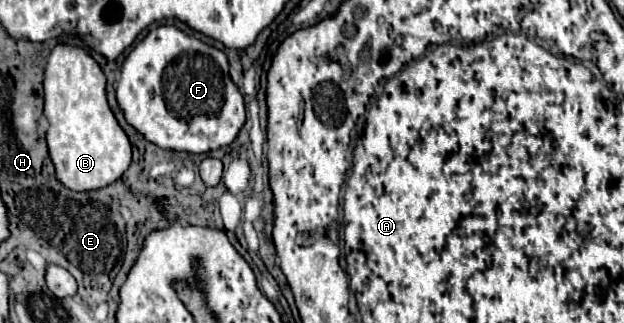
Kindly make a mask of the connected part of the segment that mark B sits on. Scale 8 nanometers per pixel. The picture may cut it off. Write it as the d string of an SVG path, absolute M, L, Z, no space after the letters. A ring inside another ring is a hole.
M59 43L53 47L47 69L45 69L45 117L49 121L47 129L47 143L49 143L49 153L55 163L55 171L59 181L73 189L73 191L93 191L107 187L115 183L129 167L131 163L131 143L125 135L125 131L119 127L109 103L107 103L107 93L105 93L105 73L101 65L93 59L89 51L77 45L67 45Z

